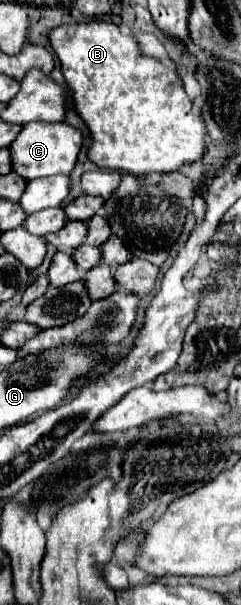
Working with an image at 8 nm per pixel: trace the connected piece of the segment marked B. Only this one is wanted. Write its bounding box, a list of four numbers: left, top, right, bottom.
[49,21,205,175]

